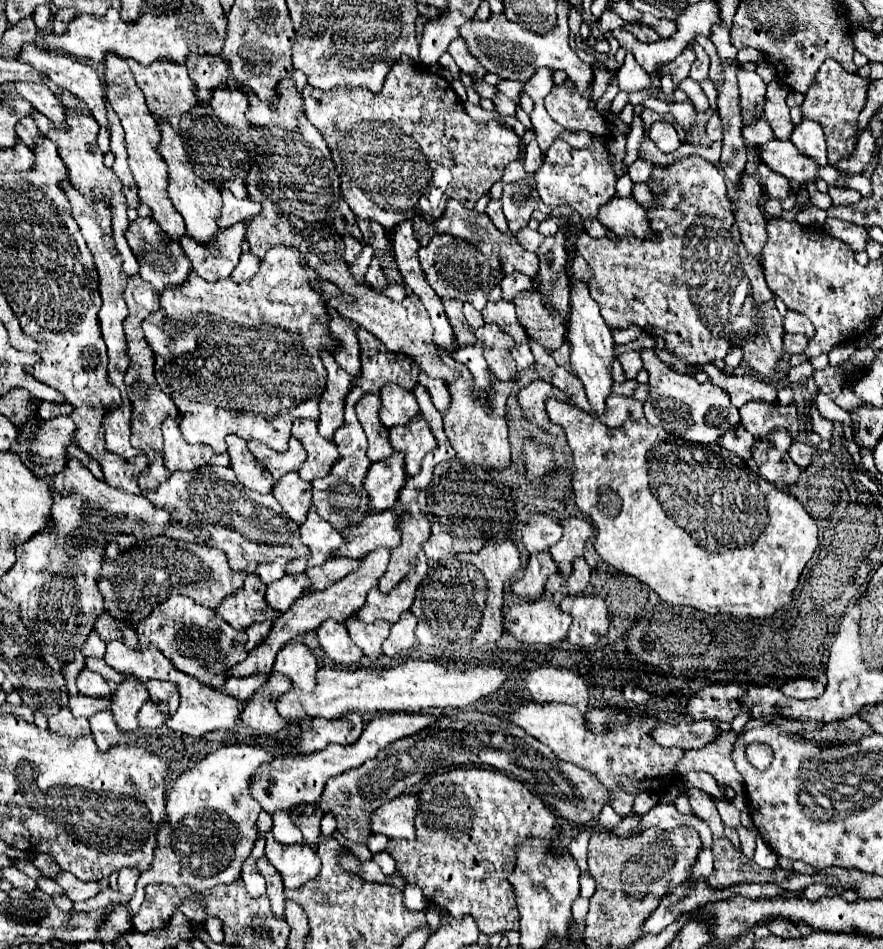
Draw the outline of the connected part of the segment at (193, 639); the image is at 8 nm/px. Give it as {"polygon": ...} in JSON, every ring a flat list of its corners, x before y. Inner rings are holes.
{"polygon":[[174,594,168,602,156,606,152,614,136,626,136,634,142,648,156,646,168,660,172,660,176,670,180,668,180,672,186,672,206,686,220,690,224,688,230,670,246,658,246,652,242,652,248,638,246,632,232,630,232,626,220,622,220,618,214,618,210,624,208,610,182,594]]}

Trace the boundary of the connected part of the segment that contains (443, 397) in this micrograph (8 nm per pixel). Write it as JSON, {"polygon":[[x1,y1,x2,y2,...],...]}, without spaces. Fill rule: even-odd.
{"polygon":[[426,372,418,374,418,382,428,390,434,406,440,412,444,412,444,408,448,408,448,388,446,388,446,384,438,378,430,378]]}

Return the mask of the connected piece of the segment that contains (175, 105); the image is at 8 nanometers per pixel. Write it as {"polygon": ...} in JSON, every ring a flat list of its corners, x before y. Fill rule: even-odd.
{"polygon":[[128,60,128,66,146,96,146,104,148,104,152,116,156,120,168,120,172,124,172,128,176,132,180,132,180,128,178,128,180,116,198,104,196,94,194,94,194,84,188,78,186,66,172,64,172,62,156,62,150,66,142,66,142,64,136,64,136,60]]}

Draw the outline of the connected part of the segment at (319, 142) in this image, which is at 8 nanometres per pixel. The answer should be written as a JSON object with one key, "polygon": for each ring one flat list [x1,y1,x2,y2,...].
{"polygon":[[302,112,302,114,298,114,298,130,300,130,300,134,302,134,302,138,308,142,308,144,312,144,312,148,320,148,320,156,326,156,326,152,330,152,331,159,331,151,326,146,326,140,324,140,324,136,308,122,308,118,306,118,306,114]]}

